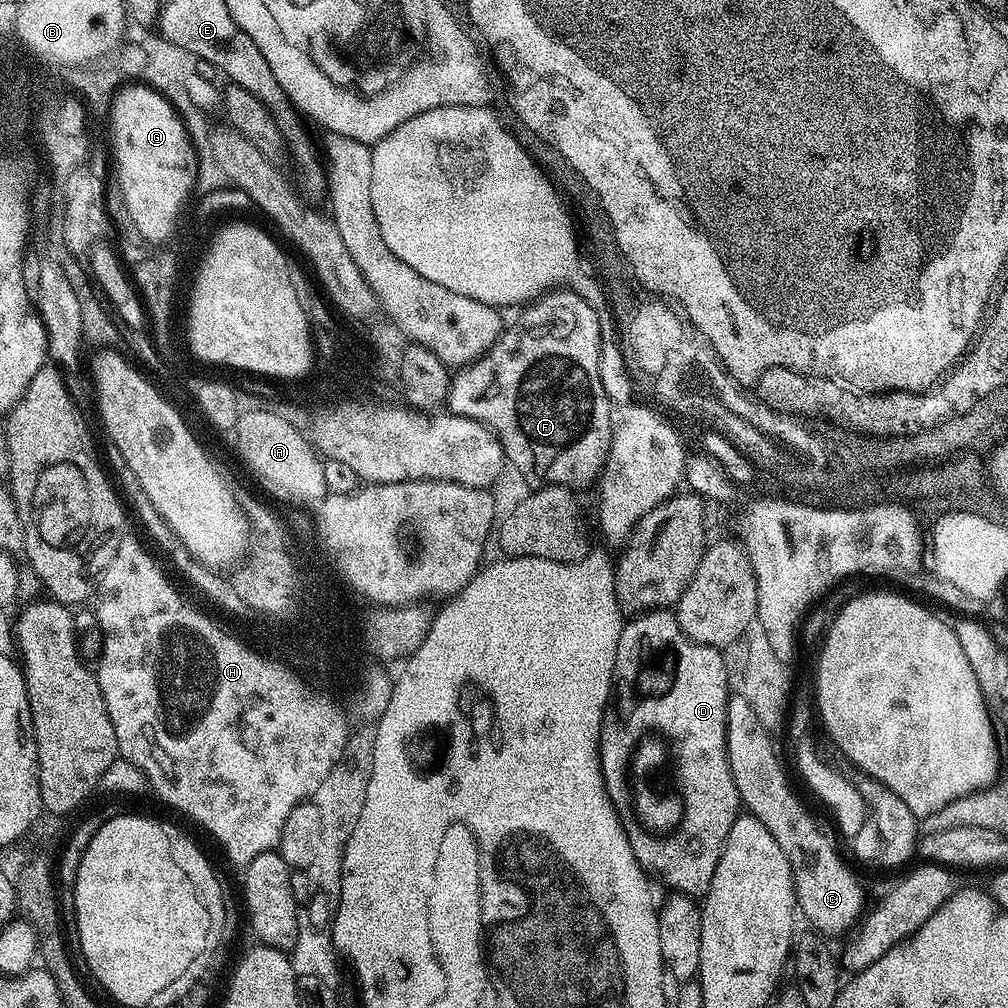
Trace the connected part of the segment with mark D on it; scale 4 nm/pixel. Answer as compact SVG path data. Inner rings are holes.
M671 611L641 612L633 615L625 623L618 638L614 695L604 717L604 725L600 727L600 769L604 775L604 785L610 802L616 808L616 813L619 814L622 826L626 830L630 850L634 850L634 858L638 858L638 862L649 877L656 879L657 876L668 890L682 896L700 898L711 888L714 870L718 866L718 858L722 854L726 838L730 834L730 826L734 826L737 816L742 812L740 795L734 786L734 774L730 774L730 762L726 754L726 710L730 695L728 681L730 675L723 661L721 649L687 640Z

